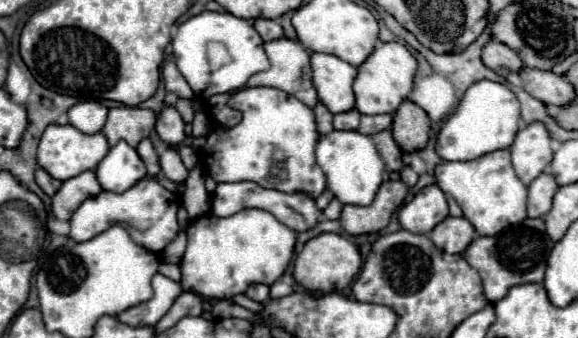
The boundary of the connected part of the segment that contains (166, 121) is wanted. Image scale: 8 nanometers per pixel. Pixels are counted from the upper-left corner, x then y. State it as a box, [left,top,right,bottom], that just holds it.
[156,106,184,146]

